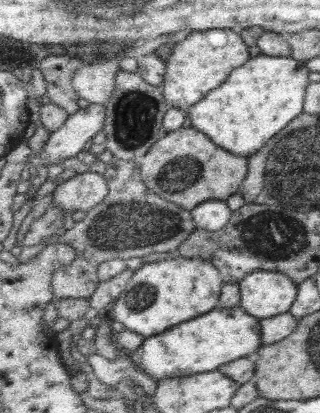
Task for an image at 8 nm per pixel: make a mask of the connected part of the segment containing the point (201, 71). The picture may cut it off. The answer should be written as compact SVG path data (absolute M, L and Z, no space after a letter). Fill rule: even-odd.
M209 29L187 33L177 40L174 52L168 59L163 86L166 98L174 107L187 111L226 84L235 69L243 67L251 58L249 45L241 37L240 30Z

